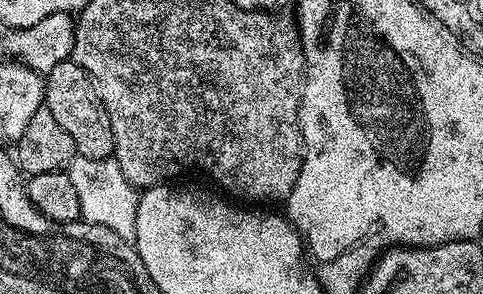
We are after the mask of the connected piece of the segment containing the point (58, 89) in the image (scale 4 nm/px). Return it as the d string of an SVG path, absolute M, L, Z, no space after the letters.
M72 59L64 63L56 63L50 73L45 74L46 100L44 107L52 111L52 116L68 135L72 135L74 152L84 159L113 158L114 136L112 123L108 119L108 111L98 94L94 80Z

